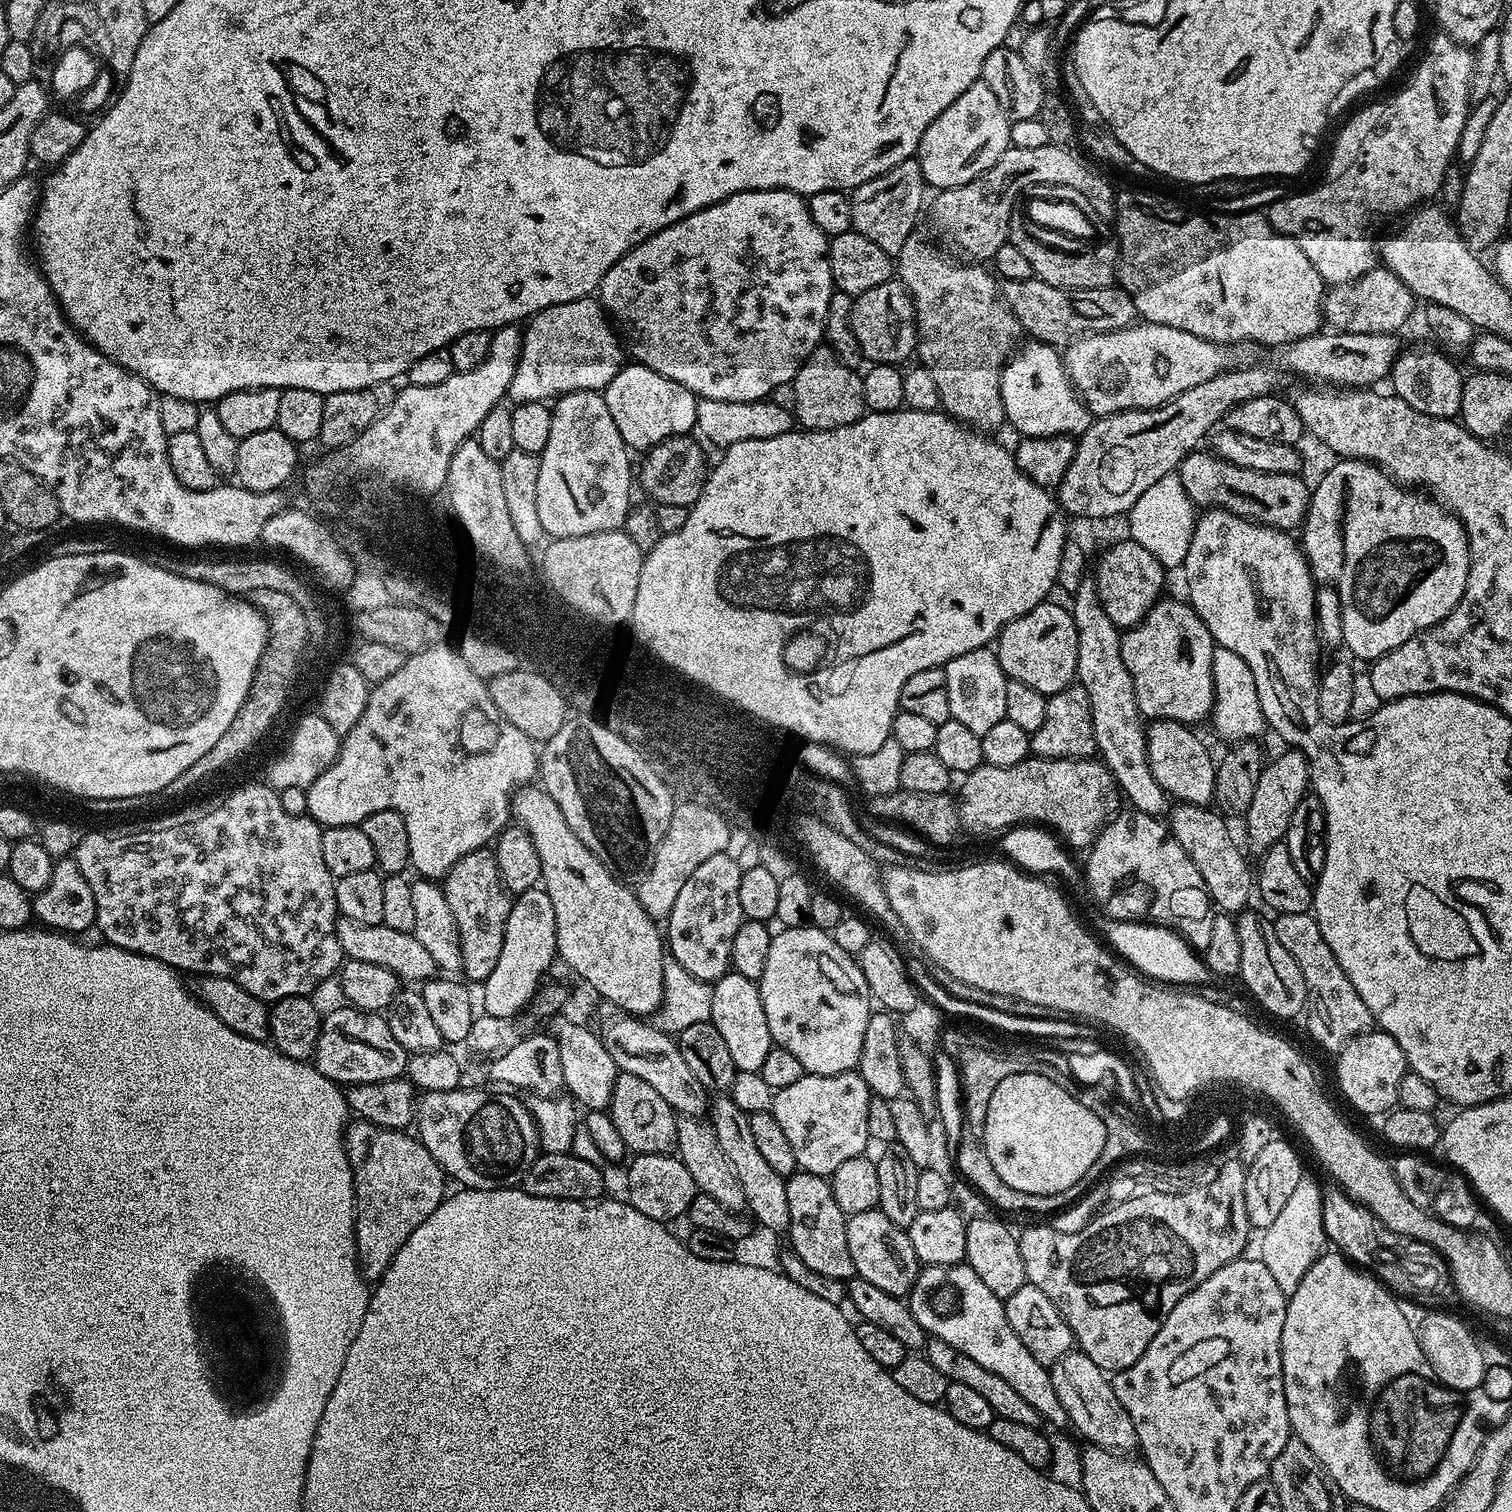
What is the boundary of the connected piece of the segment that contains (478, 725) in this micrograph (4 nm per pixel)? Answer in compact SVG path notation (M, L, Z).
M431 644L421 648L419 652L411 653L400 670L390 674L390 678L386 678L369 691L366 710L362 710L362 716L358 718L356 725L341 739L340 752L336 755L335 762L306 791L308 793L307 815L317 820L321 826L330 828L347 824L359 826L370 814L378 814L378 810L394 810L402 814L406 822L406 830L410 834L411 867L417 868L420 871L417 873L421 877L440 882L448 875L454 862L458 862L458 858L462 858L467 852L491 845L504 831L510 820L512 796L517 788L531 785L537 775L538 748L529 736L522 734L522 730L518 730L518 726L506 722L506 718L500 714L490 698L486 681L478 674L474 674L470 666L466 666L466 662L453 645L451 648L448 644Z

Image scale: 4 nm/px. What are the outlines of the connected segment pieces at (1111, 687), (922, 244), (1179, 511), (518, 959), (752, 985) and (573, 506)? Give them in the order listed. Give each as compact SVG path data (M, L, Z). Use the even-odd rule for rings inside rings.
M1085 578L1078 590L1071 593L1070 600L1074 626L1078 630L1076 680L1086 690L1086 694L1090 694L1090 714L1094 722L1099 759L1112 771L1112 777L1116 779L1116 786L1123 799L1127 803L1129 800L1132 803L1129 805L1135 811L1157 818L1163 817L1169 811L1170 797L1162 790L1162 786L1158 786L1150 770L1144 737L1146 724L1134 698L1132 675L1130 670L1126 670L1126 662L1122 662L1121 629L1116 628L1114 622L1110 622L1106 610L1102 610L1095 579Z
M914 230L910 234L910 238L906 238L906 243L902 246L899 256L894 260L894 272L898 277L905 290L912 296L912 302L916 306L916 350L915 355L920 356L919 363L926 370L930 370L931 377L934 382L938 382L938 398L940 399L940 408L947 412L953 420L960 421L961 424L981 433L996 434L1000 427L1005 427L1004 407L1000 401L1000 371L1004 369L1004 365L1008 363L1013 352L1017 351L1018 345L1021 343L1022 329L1018 318L1014 318L1014 314L1008 308L1008 305L1001 299L1002 292L998 287L998 280L995 275L987 267L981 266L976 262L960 262L964 264L955 264L952 260L940 256L940 252L920 233L920 230Z
M1173 474L1158 478L1158 482L1149 486L1138 498L1138 502L1134 502L1134 506L1126 514L1127 535L1138 542L1138 546L1150 550L1150 554L1158 558L1165 570L1179 569L1186 558L1186 550L1190 550L1190 538L1194 534L1197 519L1198 512L1192 499L1186 494L1179 475Z
M541 887L531 888L519 893L512 905L512 915L506 922L502 954L498 958L498 966L494 966L494 974L482 981L484 988L483 1011L494 1018L511 1021L520 1011L531 1005L545 979L544 971L557 959L556 927L554 926L553 903L547 891Z
M729 970L712 984L712 993L714 1010L710 1023L722 1034L737 1072L759 1072L766 1054L774 1046L770 1026L766 1026L766 1010L762 1010L759 983Z
M568 392L559 397L551 405L552 421L550 422L550 439L546 446L538 453L540 465L538 466L538 518L542 521L542 530L549 537L585 536L595 532L615 532L623 529L624 515L628 513L630 499L628 500L628 487L634 484L634 464L628 461L630 449L624 443L622 434L618 434L618 426L614 426L614 418L610 414L610 406L606 406L603 395L600 392Z

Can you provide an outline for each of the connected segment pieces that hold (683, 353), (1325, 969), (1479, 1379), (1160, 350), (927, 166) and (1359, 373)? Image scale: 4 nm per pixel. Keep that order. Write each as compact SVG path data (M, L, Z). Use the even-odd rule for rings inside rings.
M781 188L736 192L714 206L706 206L666 226L666 230L646 238L638 246L631 248L625 256L618 258L618 262L614 262L614 266L610 266L610 270L606 270L602 278L598 289L598 299L613 321L621 320L621 324L618 324L618 332L627 341L627 351L635 363L686 386L686 390L690 390L702 400L717 400L718 402L763 400L770 396L774 386L791 383L798 374L798 370L812 355L813 350L821 347L825 339L826 314L830 310L830 298L834 291L830 274L828 242L829 237L825 236L822 230L818 230L818 226L814 226L814 218L810 218L807 199L797 192Z
M1311 911L1279 914L1275 917L1273 928L1278 942L1298 962L1305 978L1308 991L1306 1017L1313 1042L1331 1054L1339 1053L1353 1038L1373 1027L1374 1021L1370 1010L1366 1010L1366 1002L1358 998L1358 990L1354 990L1350 978L1346 978L1346 970L1338 966L1338 958L1334 958L1334 950L1326 946L1326 938L1322 938L1322 930L1318 930L1318 922Z
M1402 1298L1400 1312L1408 1316L1410 1330L1414 1332L1414 1340L1420 1344L1422 1352L1426 1354L1426 1366L1432 1368L1432 1378L1442 1378L1442 1384L1450 1386L1450 1380L1464 1380L1464 1386L1474 1384L1476 1390L1482 1390L1486 1386L1486 1374L1489 1371L1500 1369L1501 1365L1494 1362L1480 1349L1476 1336L1460 1320L1448 1316L1447 1311L1423 1308L1420 1304L1413 1304L1411 1300Z
M1137 322L1128 328L1113 332L1089 332L1063 349L1064 369L1068 383L1072 385L1083 404L1092 411L1093 417L1099 418L1129 412L1157 408L1170 402L1178 394L1199 386L1201 382L1210 382L1218 374L1241 367L1252 356L1253 349L1244 344L1215 344L1198 338L1181 328Z
M975 80L930 126L926 126L926 134L922 134L922 142L918 146L915 159L922 166L925 185L933 189L943 190L962 186L978 174L990 170L998 158L1010 146L1010 121L1006 110L1002 110L998 98L986 86L984 80Z
M1321 330L1315 336L1307 336L1298 342L1290 342L1279 349L1279 367L1298 376L1306 376L1308 381L1326 380L1330 386L1347 386L1358 390L1363 386L1376 386L1380 379L1387 377L1392 364L1402 351L1399 335L1386 334L1354 334Z

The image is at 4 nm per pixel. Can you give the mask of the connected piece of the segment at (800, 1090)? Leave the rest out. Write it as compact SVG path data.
M856 1070L833 1076L805 1074L791 1086L775 1089L772 1113L794 1150L797 1169L828 1178L842 1162L865 1155L864 1147L870 1144L866 1118L872 1095Z

